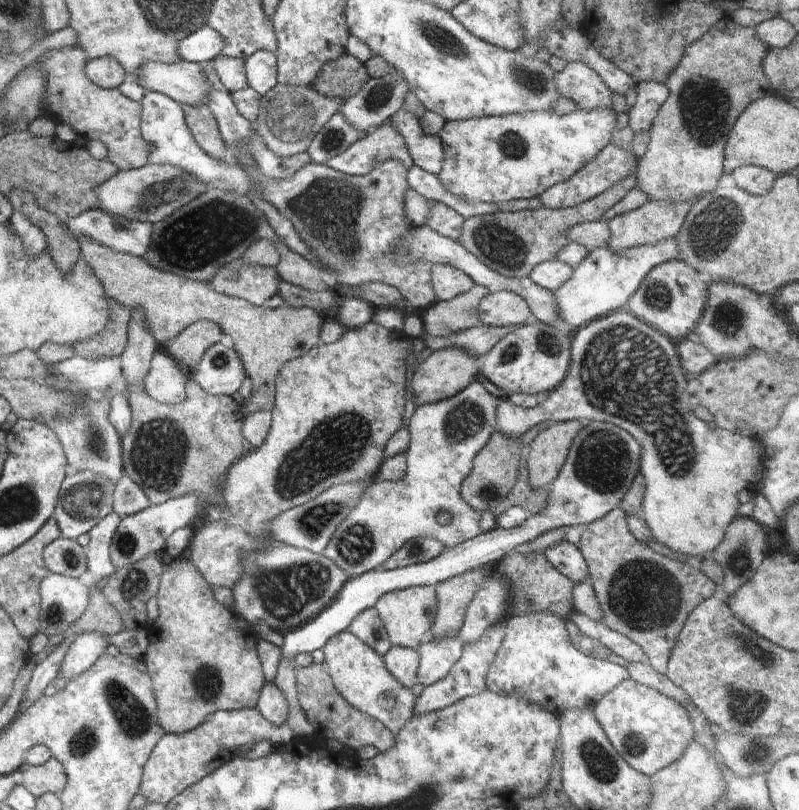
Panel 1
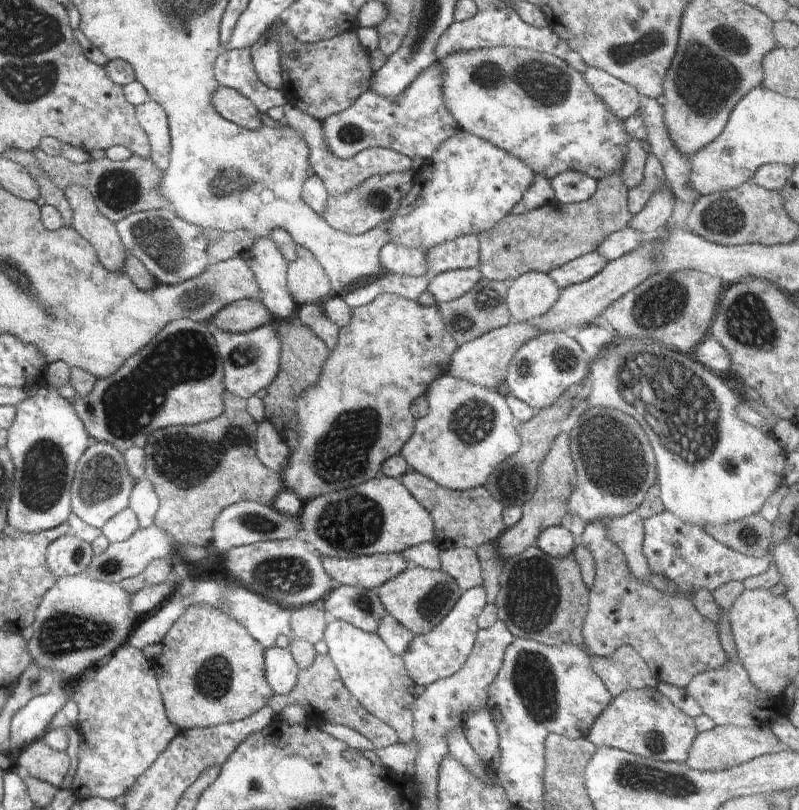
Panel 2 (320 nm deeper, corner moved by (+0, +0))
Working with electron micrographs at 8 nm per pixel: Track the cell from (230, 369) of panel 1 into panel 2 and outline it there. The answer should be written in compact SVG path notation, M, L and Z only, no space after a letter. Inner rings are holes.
M276 320L243 333L222 330L214 323L208 324L208 327L218 345L224 367L224 384L228 392L248 399L277 378L280 370L281 336L277 333Z

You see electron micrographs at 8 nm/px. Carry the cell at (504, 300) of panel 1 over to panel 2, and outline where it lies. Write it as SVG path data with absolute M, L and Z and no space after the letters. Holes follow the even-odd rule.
M532 271L509 282L505 296L512 322L533 321L546 314L560 298L561 288L548 273Z

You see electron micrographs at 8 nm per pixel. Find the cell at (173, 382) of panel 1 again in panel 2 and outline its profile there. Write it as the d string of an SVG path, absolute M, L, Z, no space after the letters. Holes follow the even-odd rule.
M178 319L168 323L139 353L127 361L112 376L98 380L90 394L76 398L73 404L92 441L107 442L122 452L130 447L143 448L154 430L168 426L188 426L218 418L225 409L224 367L207 322Z

